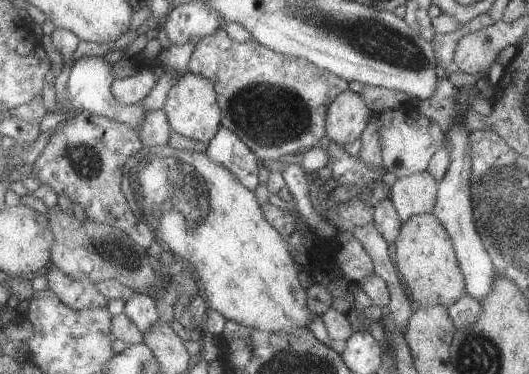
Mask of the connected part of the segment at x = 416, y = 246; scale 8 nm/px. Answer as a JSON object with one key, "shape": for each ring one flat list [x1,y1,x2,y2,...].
{"shape":[[431,212,411,216,401,223,394,244,397,273,408,297,418,306,442,305,447,308,464,292,463,274,450,237]]}

